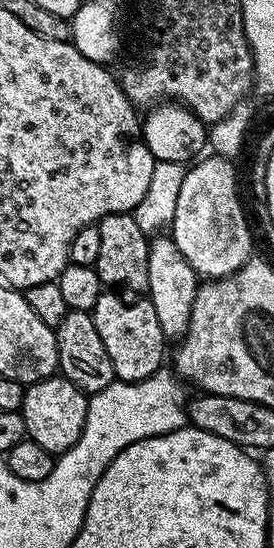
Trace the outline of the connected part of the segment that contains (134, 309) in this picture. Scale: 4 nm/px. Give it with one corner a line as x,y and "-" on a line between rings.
103,291
92,315
96,330
100,330
100,338
104,341
104,350
108,350
108,358
112,358
115,377
136,382
163,367
162,351
168,347
168,341
160,330
156,310
149,298
134,298
131,304
126,300
129,299
123,298
117,291

